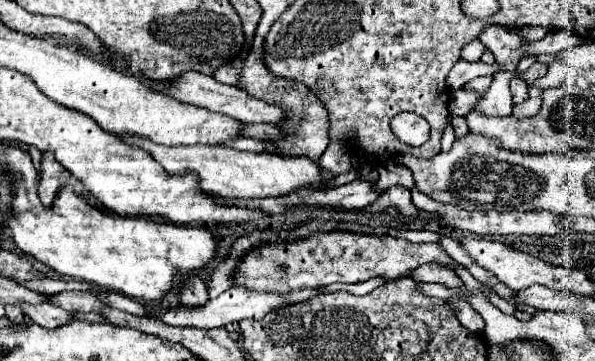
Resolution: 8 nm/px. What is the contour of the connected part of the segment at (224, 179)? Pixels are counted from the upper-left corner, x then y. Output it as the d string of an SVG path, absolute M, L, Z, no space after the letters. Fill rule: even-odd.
M113 134L115 138L143 148L159 162L169 176L185 176L187 172L197 174L197 184L201 190L225 198L267 198L283 196L295 188L323 188L325 180L319 176L319 166L309 158L281 158L275 154L239 152L225 146L161 146L149 138L135 134Z

